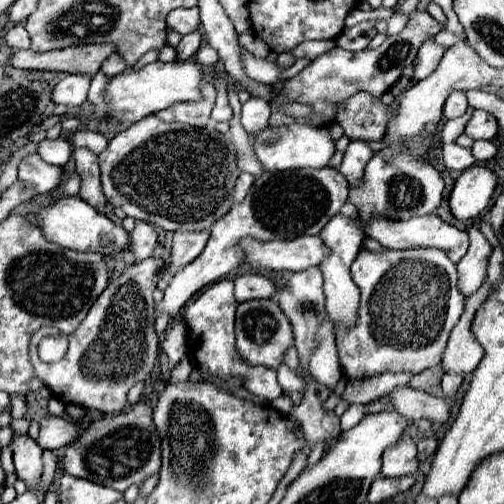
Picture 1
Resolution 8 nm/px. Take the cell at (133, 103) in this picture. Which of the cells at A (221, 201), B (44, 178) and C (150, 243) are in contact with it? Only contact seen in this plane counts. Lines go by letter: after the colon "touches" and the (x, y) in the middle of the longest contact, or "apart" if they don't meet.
A: touches (143, 118)
B: apart
C: apart

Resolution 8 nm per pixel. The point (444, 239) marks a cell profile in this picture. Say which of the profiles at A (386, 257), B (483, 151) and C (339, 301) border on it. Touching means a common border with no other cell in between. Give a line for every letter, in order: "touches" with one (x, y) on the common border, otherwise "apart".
A: touches (426, 246)
B: apart
C: touches (358, 224)

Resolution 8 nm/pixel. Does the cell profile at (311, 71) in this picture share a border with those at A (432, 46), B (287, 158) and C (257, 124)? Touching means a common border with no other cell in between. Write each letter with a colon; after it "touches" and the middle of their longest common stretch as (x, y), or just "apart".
A: touches (419, 47)
B: touches (289, 123)
C: touches (270, 114)

